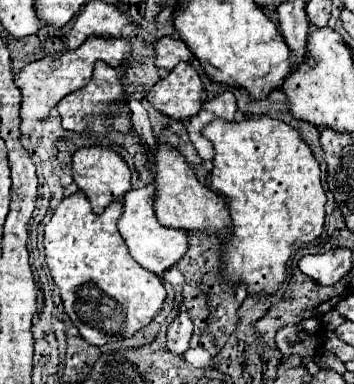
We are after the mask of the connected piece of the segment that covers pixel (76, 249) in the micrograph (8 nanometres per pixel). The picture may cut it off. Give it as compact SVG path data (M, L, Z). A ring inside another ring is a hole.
M74 193L60 201L44 227L46 265L60 289L64 311L90 345L106 345L112 337L132 337L160 313L166 289L158 275L136 263L116 227L122 203L114 201L102 215L94 215L88 199Z

